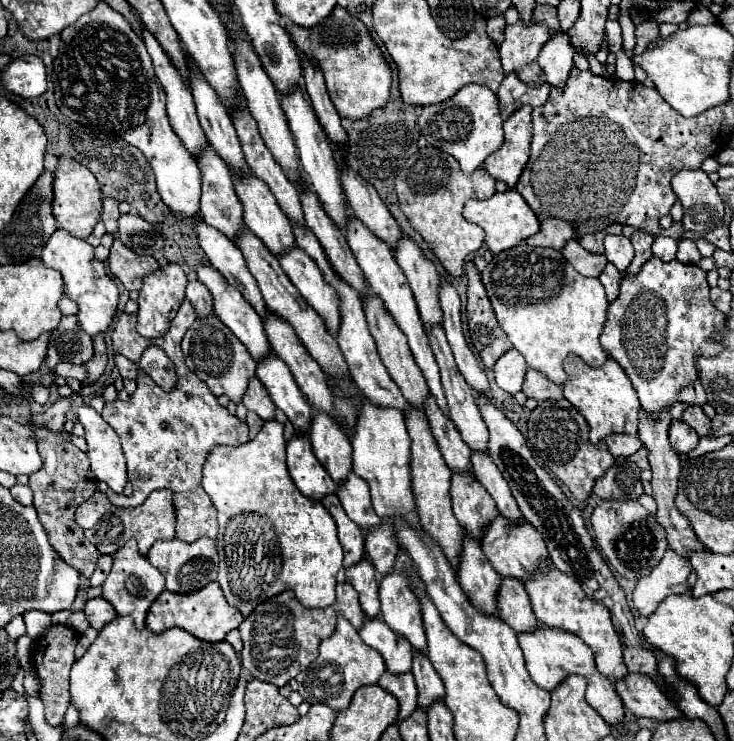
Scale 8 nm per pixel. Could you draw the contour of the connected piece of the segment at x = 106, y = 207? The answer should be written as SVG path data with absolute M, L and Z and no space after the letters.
M103 199L103 215L101 221L107 227L107 233L117 233L117 219L119 219L119 201L117 199Z

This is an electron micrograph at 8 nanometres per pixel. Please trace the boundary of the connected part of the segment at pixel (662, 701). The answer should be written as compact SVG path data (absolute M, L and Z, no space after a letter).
M631 673L629 677L615 683L619 697L627 711L635 713L635 717L651 717L657 721L679 719L683 713L675 707L675 703L661 691L651 677L643 677L639 673Z

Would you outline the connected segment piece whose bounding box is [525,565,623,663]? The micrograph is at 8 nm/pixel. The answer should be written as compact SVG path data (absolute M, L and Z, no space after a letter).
M551 565L547 567L547 571L535 573L535 577L531 577L531 583L525 583L525 589L531 597L531 605L539 625L563 629L581 637L591 647L597 663L623 663L621 637L609 619L609 609L603 603L589 599L573 581L573 577L567 577Z

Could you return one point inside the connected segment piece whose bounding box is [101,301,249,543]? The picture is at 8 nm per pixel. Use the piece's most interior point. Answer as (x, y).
(166, 437)

